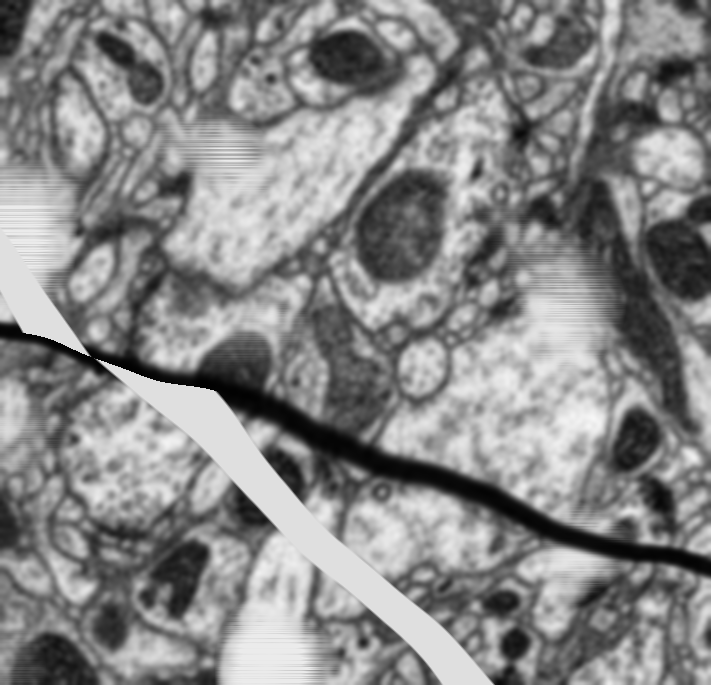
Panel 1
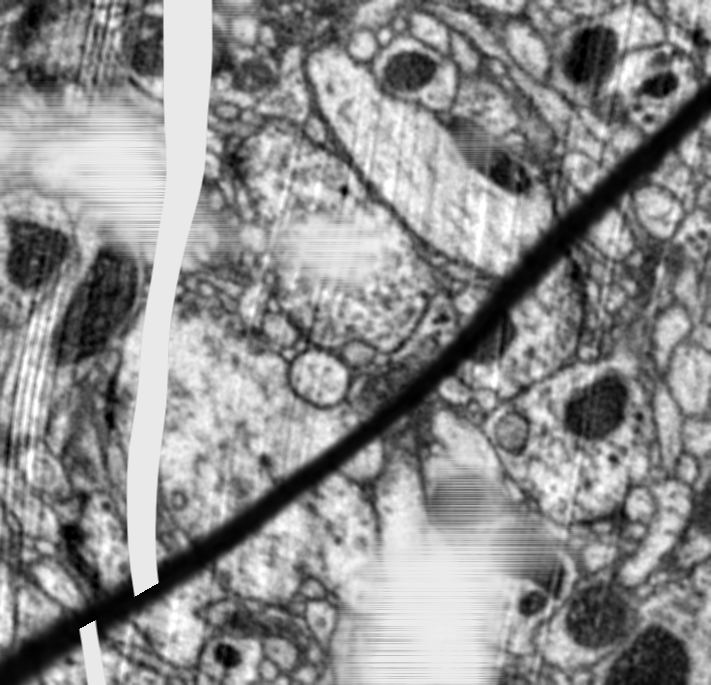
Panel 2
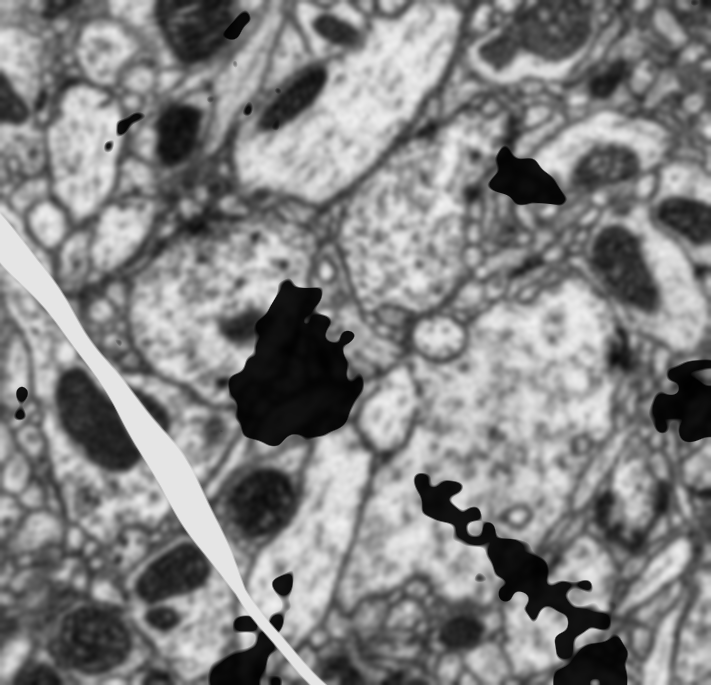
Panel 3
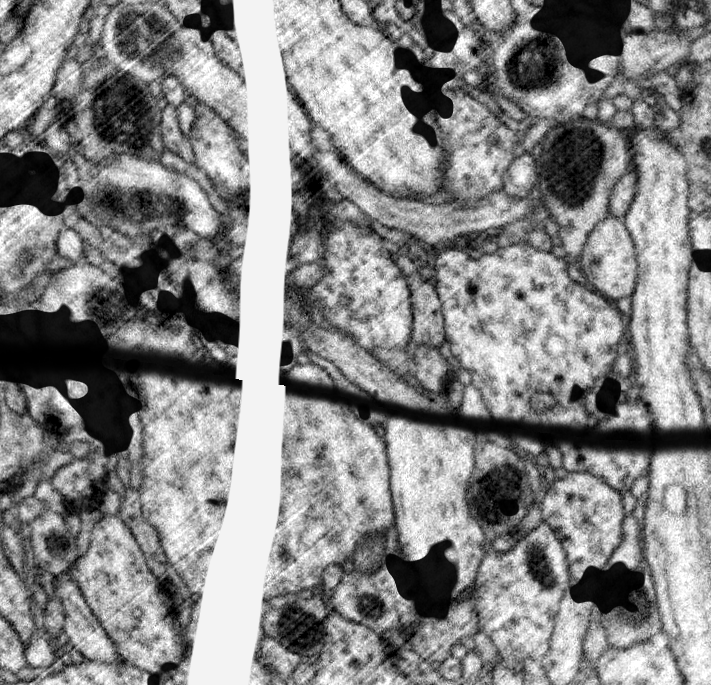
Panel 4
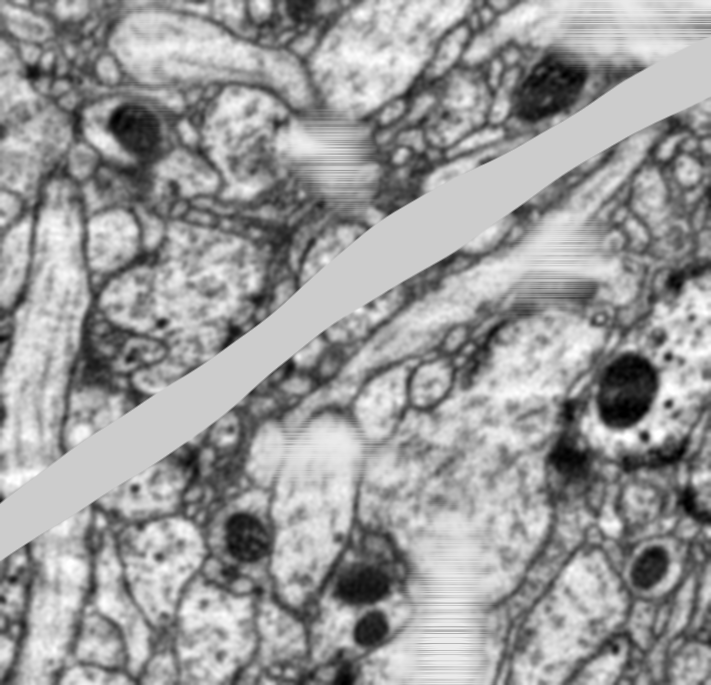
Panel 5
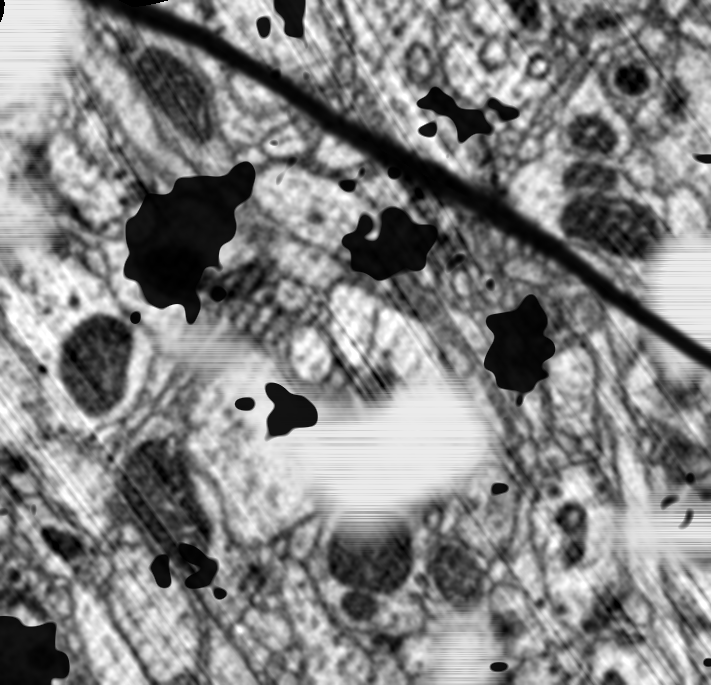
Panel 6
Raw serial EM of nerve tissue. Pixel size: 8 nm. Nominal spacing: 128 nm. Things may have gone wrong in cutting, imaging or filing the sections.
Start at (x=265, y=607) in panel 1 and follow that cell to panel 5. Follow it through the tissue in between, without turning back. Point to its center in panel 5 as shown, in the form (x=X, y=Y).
(x=314, y=508)

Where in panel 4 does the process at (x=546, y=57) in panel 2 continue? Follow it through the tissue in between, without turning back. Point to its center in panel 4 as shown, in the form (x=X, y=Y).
(x=489, y=7)

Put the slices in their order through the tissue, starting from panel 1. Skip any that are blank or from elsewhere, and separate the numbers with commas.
1, 2, 3, 4, 5, 6

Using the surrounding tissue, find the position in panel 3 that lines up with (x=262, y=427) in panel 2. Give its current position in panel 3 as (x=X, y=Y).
(x=503, y=380)

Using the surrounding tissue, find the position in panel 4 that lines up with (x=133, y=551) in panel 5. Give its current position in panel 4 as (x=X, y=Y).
(x=608, y=505)

